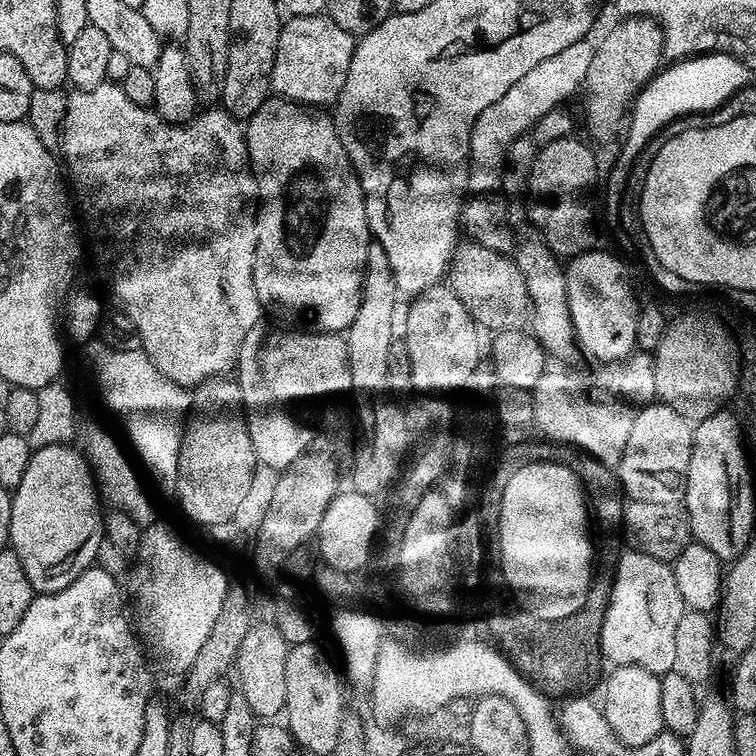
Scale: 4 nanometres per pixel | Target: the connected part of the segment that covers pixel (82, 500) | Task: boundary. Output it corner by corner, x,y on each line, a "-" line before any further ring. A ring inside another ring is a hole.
63,443
33,451
18,486
12,492
8,543
18,558
26,582
32,587
33,593
41,596
66,590
66,586
70,586
78,574
97,563
96,547
100,544
100,536
96,531
102,528
102,520
96,517
98,496
82,463
81,453
75,447
68,447
67,443

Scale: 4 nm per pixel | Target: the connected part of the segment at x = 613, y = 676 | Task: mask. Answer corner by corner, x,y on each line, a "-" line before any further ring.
618,664
607,669
604,680
604,697
599,697
598,704
602,709
610,730
627,748
642,746
650,742
660,732
665,731
662,722
662,688
660,677
642,666

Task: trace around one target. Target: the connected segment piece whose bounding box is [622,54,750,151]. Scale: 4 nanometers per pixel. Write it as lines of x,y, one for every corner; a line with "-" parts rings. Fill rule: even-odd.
701,54
673,63
668,69
665,67
657,71
640,89
640,95
631,105
630,119
626,124
628,134
623,137
622,142
628,148
638,148
641,151
648,139
671,120
686,116
690,112
711,113
749,83
747,67
749,68
749,65
743,59
731,54

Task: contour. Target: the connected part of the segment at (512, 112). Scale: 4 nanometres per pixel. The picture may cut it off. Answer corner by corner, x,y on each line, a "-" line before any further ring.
585,38
578,42
565,46
558,50
558,54
553,54
550,58
545,58
543,62
538,62
538,66
532,67
523,78
518,78
498,102
490,102
482,114
478,114
478,122
474,122
474,130
470,134
470,158
468,159
468,186
467,191
472,194
481,192
496,192
501,187
504,178
504,159
510,150
510,142
514,138
531,133
535,129
536,123
542,118
542,114
550,114
550,110
561,107
572,95
581,91
586,70
590,70
590,62
594,62
596,44
591,39

